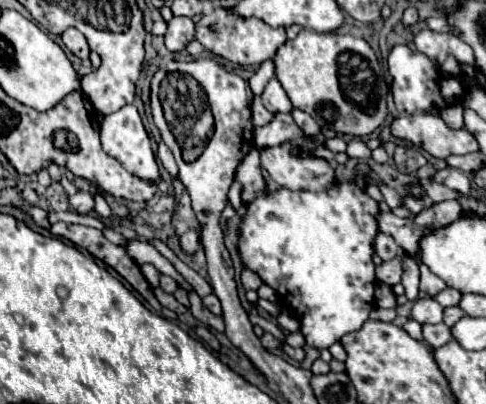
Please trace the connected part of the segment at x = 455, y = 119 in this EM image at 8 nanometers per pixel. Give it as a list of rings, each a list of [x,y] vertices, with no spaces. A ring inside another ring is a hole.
[[[459,104],[455,106],[447,106],[447,110],[441,112],[441,118],[447,122],[447,126],[451,128],[463,128],[463,108]]]

